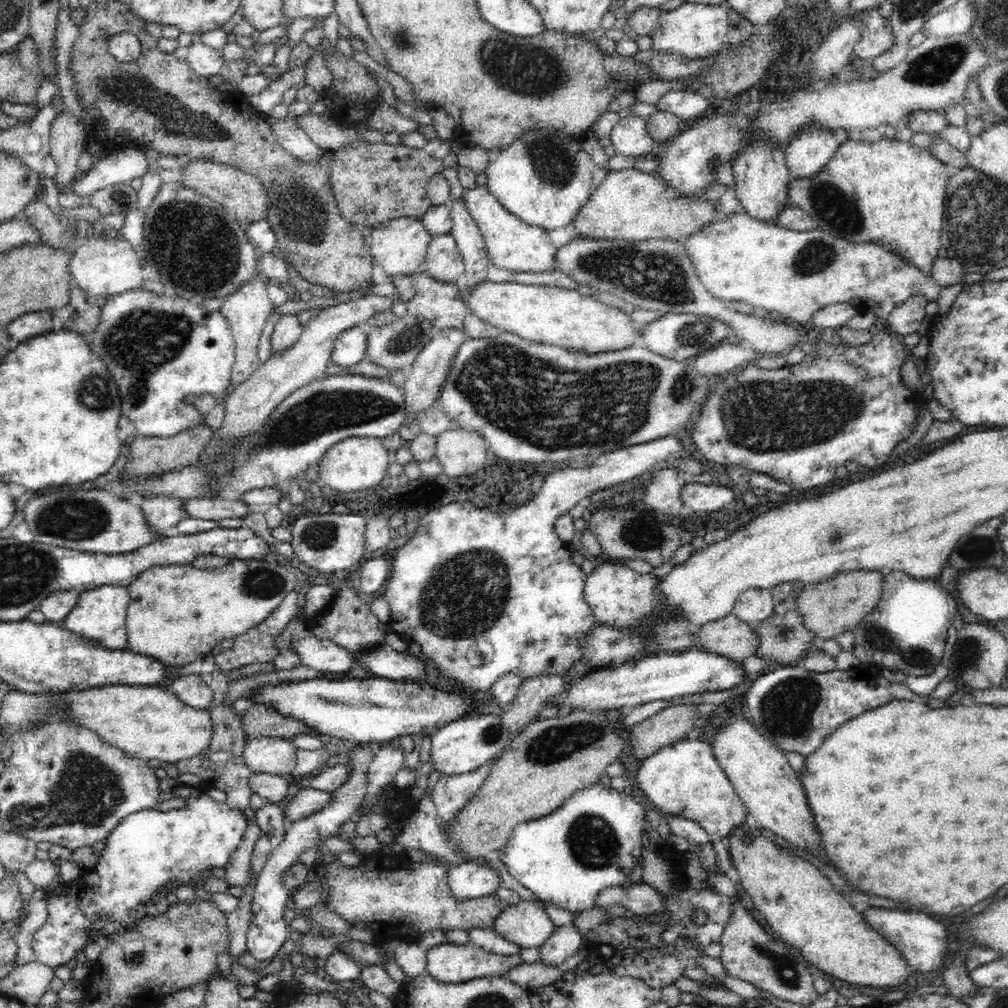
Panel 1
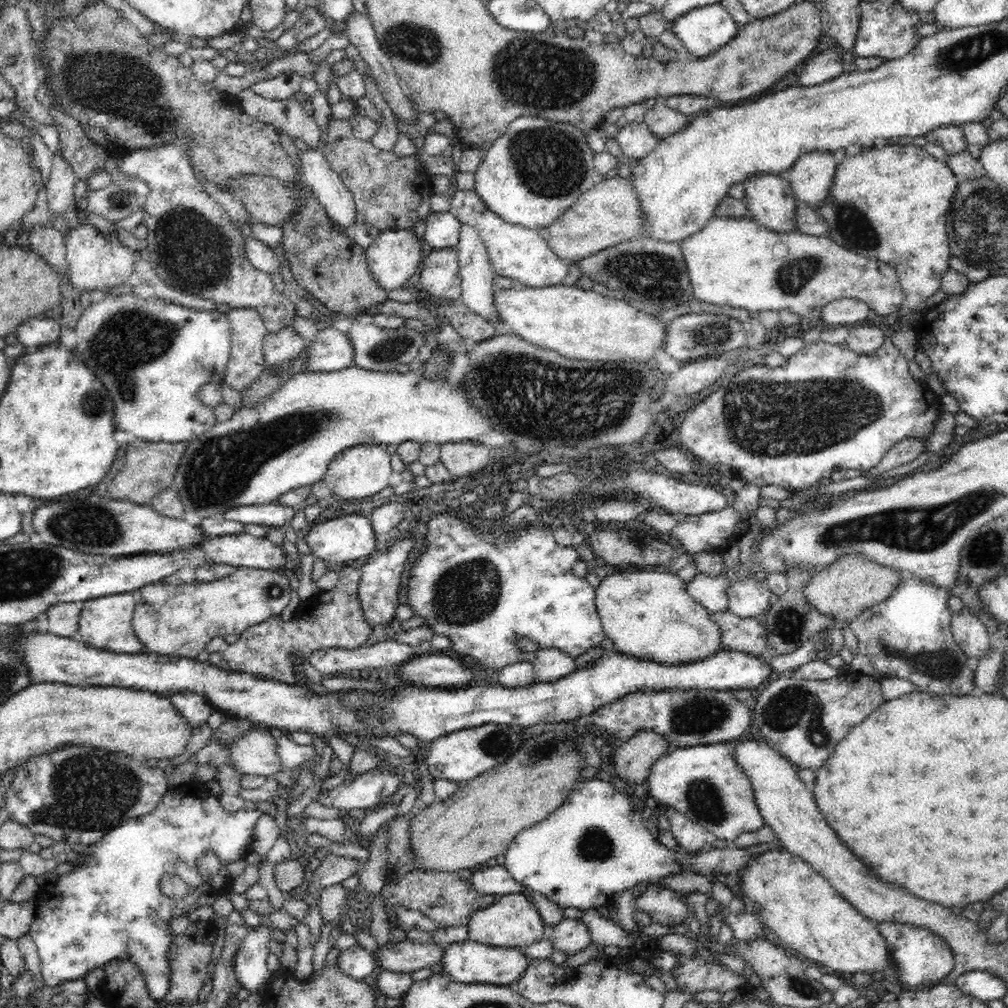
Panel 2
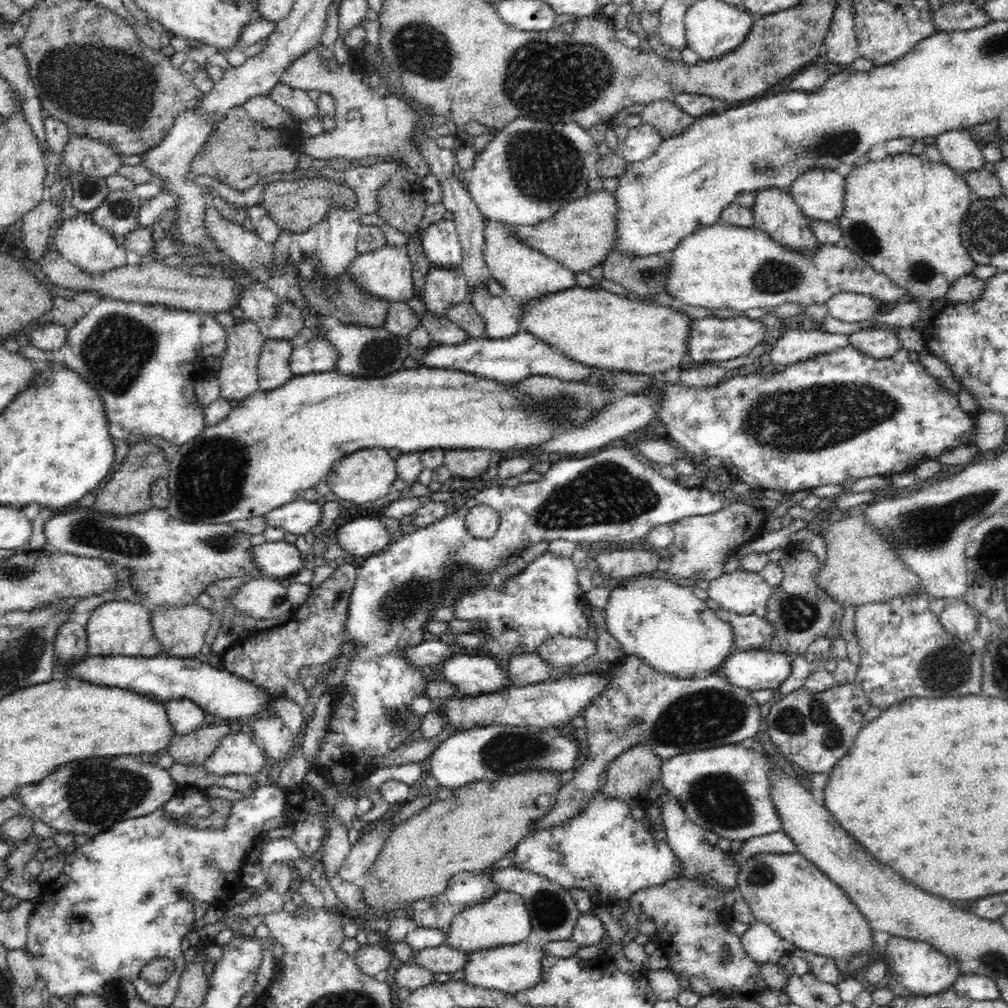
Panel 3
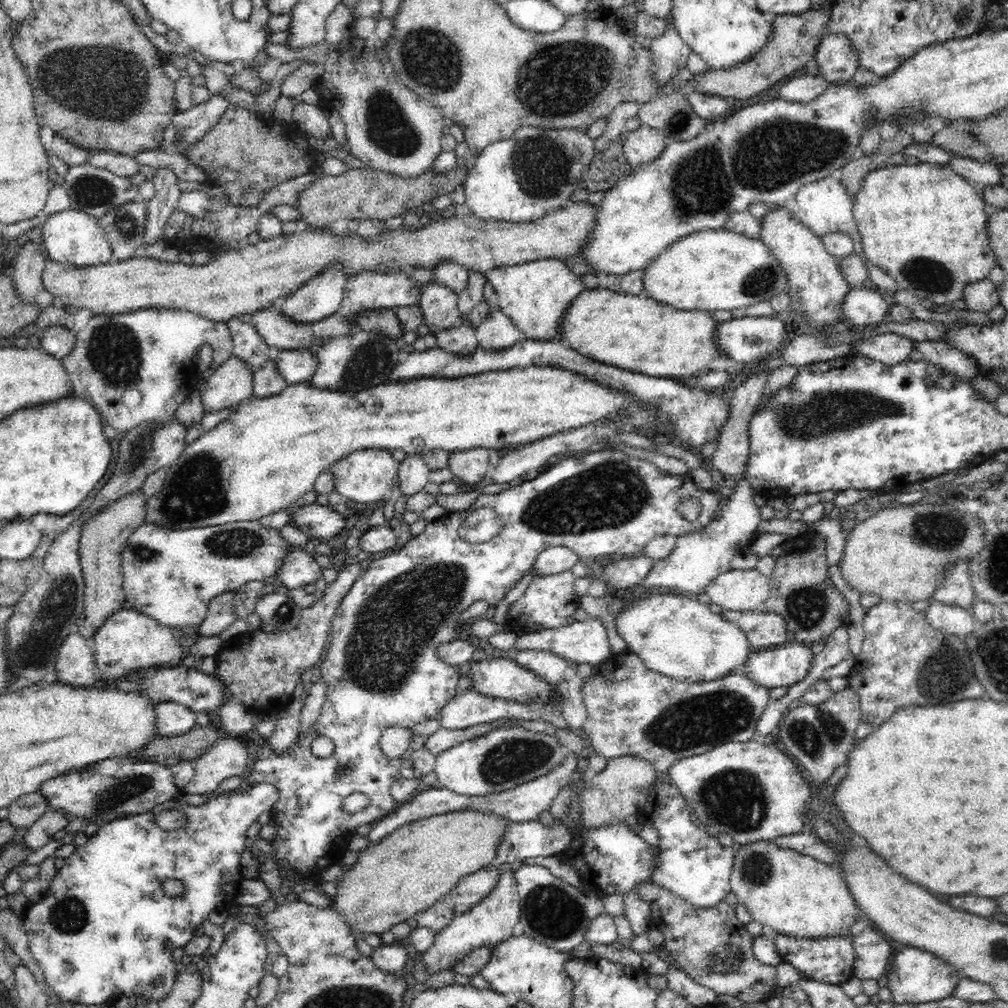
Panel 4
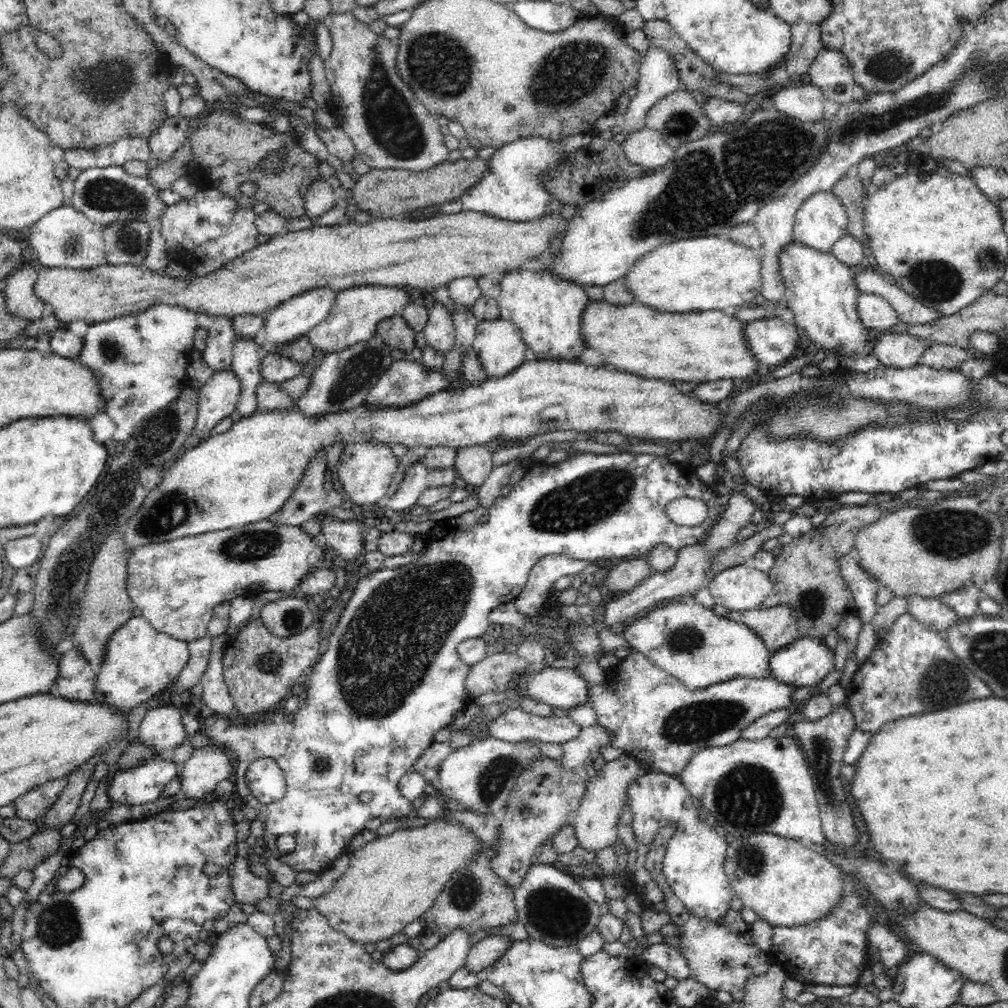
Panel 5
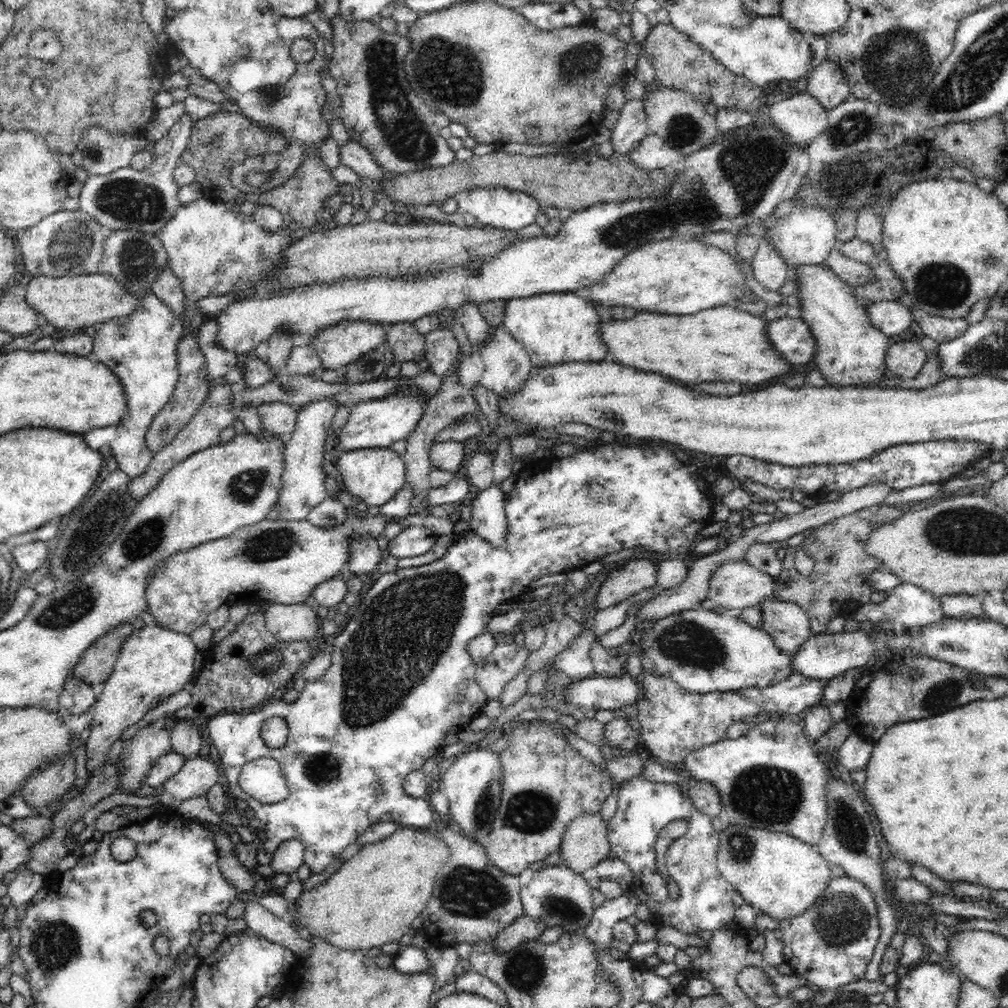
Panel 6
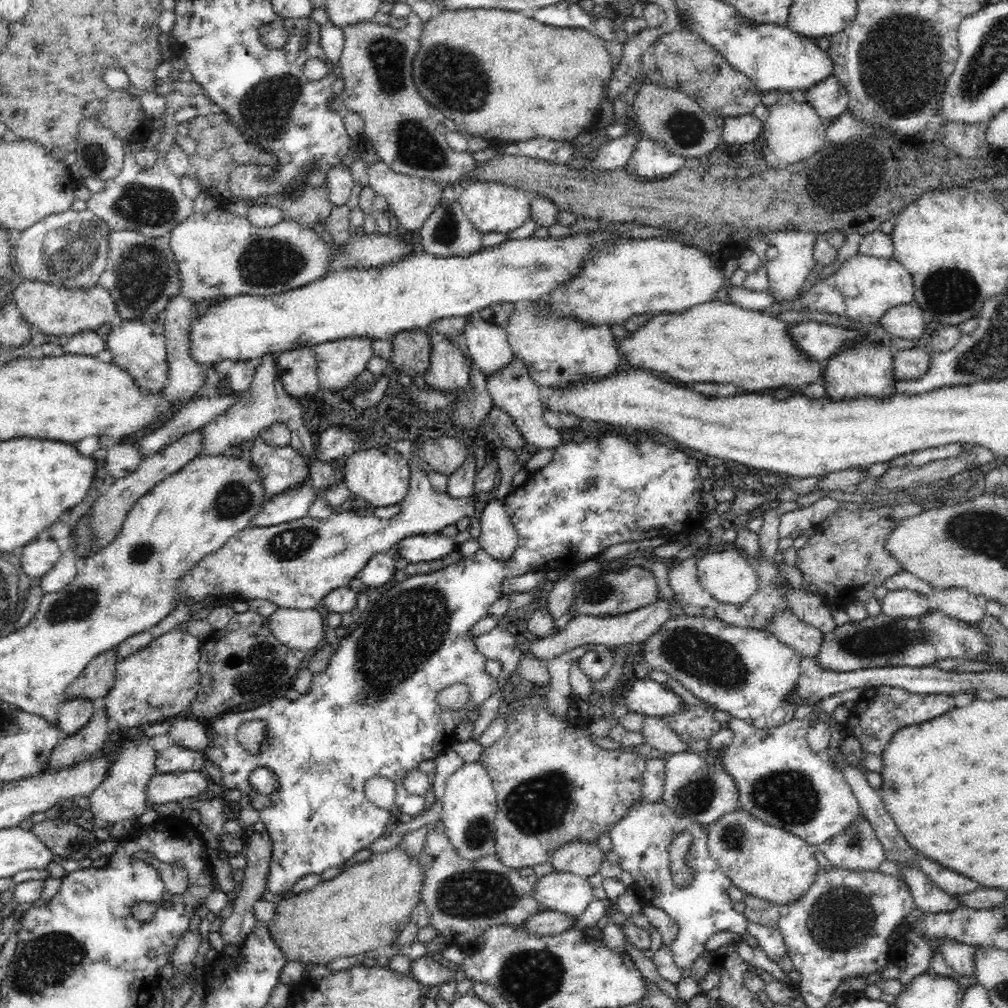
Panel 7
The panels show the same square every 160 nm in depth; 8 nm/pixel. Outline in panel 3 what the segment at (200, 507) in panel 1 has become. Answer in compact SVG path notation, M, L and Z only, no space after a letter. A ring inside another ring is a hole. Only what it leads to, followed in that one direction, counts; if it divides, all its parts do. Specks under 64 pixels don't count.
M298 499L280 508L275 508L263 517L267 526L280 528L284 532L299 536L316 528L315 526L322 517L322 511L318 504Z

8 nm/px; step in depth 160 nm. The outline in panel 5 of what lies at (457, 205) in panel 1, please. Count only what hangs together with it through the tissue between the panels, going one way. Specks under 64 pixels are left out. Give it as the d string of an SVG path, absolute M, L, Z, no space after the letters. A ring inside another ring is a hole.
M498 317L496 320L478 322L472 350L478 353L478 359L488 377L501 377L526 361L524 358L526 346L518 327L514 323Z

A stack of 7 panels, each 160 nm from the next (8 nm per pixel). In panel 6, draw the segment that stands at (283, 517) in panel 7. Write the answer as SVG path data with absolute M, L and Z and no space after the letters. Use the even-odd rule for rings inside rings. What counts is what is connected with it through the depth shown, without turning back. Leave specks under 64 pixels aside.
M330 399L317 400L298 409L294 433L285 442L285 469L282 474L282 489L278 503L266 518L270 520L304 520L312 508L329 498L324 486L327 478L324 472L324 452L328 429L340 406Z

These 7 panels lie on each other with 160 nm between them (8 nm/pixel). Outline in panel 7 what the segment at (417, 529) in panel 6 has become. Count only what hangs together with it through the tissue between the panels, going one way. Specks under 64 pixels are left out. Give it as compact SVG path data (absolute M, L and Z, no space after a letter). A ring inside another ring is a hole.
M442 533L414 535L398 543L397 557L409 563L432 562L450 555L458 545L455 537L444 536Z

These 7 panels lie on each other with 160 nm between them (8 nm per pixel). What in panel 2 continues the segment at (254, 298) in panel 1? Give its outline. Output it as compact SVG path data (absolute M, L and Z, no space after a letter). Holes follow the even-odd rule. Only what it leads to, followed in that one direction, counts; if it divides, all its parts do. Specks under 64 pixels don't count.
M231 308L226 315L230 321L231 354L224 373L224 382L242 392L256 382L265 369L263 342L268 332L260 313L253 308Z

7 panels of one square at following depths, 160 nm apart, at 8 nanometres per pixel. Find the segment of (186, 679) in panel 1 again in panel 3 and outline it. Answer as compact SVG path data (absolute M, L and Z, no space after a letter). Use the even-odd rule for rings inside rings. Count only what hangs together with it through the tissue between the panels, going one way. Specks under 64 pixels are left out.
M172 700L165 703L167 722L176 735L186 735L204 726L203 708L190 700Z

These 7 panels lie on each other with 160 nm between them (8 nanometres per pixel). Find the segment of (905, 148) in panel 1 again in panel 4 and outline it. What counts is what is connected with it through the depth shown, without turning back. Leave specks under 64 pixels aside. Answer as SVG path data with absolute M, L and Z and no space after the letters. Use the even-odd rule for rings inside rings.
M915 162L915 165L902 163L900 165L888 166L888 168L879 168L878 170L870 171L863 178L862 186L859 193L853 200L853 216L857 224L858 232L862 238L862 250L864 256L878 266L880 270L892 276L898 286L907 290L912 296L918 297L920 300L928 299L936 305L951 304L955 300L964 298L964 290L970 283L976 283L977 280L988 278L988 273L997 265L992 245L990 245L990 236L988 229L989 214L985 210L985 200L981 196L977 186L954 172L951 166L935 165L928 163Z

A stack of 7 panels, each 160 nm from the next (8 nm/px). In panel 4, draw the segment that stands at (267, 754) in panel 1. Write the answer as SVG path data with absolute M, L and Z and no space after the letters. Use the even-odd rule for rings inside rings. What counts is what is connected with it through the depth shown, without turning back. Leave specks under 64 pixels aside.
M235 736L232 738L220 737L200 758L194 762L194 778L181 790L188 794L215 794L218 790L218 784L225 778L231 776L240 776L248 770L247 764L250 764L250 754L248 748Z

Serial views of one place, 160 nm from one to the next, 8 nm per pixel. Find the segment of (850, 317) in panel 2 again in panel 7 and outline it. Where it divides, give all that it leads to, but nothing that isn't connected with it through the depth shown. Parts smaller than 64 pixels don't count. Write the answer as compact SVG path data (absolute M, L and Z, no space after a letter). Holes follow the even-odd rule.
M916 303L901 304L889 308L881 326L892 337L913 340L919 338L925 331L925 312Z

